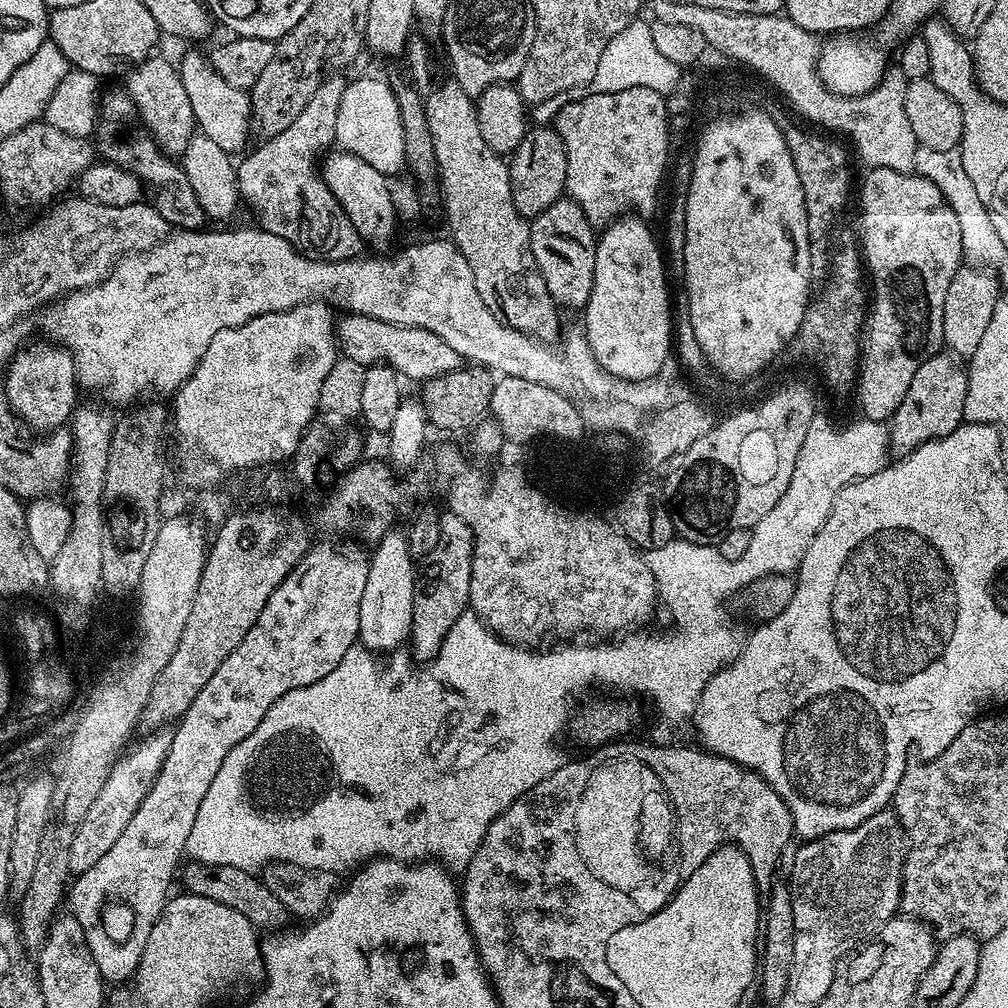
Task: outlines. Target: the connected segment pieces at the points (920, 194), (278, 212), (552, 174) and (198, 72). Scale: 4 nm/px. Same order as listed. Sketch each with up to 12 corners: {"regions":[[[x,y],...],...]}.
{"regions":[[[915,171],[860,188],[872,271],[854,395],[891,421],[944,343],[958,214]],[[346,83],[239,161],[259,227],[314,260],[361,255],[318,158]],[[529,127],[510,154],[510,194],[534,218],[566,192],[566,146]],[[200,52],[178,60],[197,129],[230,154],[250,136],[252,101]]]}

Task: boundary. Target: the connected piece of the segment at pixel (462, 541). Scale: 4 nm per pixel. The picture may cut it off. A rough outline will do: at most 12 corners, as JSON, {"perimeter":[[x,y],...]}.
{"perimeter":[[448,510],[419,565],[410,652],[436,657],[470,608],[472,531]]}

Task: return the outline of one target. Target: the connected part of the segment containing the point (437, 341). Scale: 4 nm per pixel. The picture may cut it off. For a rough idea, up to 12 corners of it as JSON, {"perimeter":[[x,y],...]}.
{"perimeter":[[344,314],[335,325],[345,357],[389,364],[405,381],[458,367],[438,334]]}

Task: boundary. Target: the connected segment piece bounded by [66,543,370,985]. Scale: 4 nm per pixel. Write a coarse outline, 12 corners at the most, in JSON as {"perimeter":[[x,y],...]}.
{"perimeter":[[313,543],[198,690],[66,904],[135,977],[226,754],[360,635],[369,559]]}

